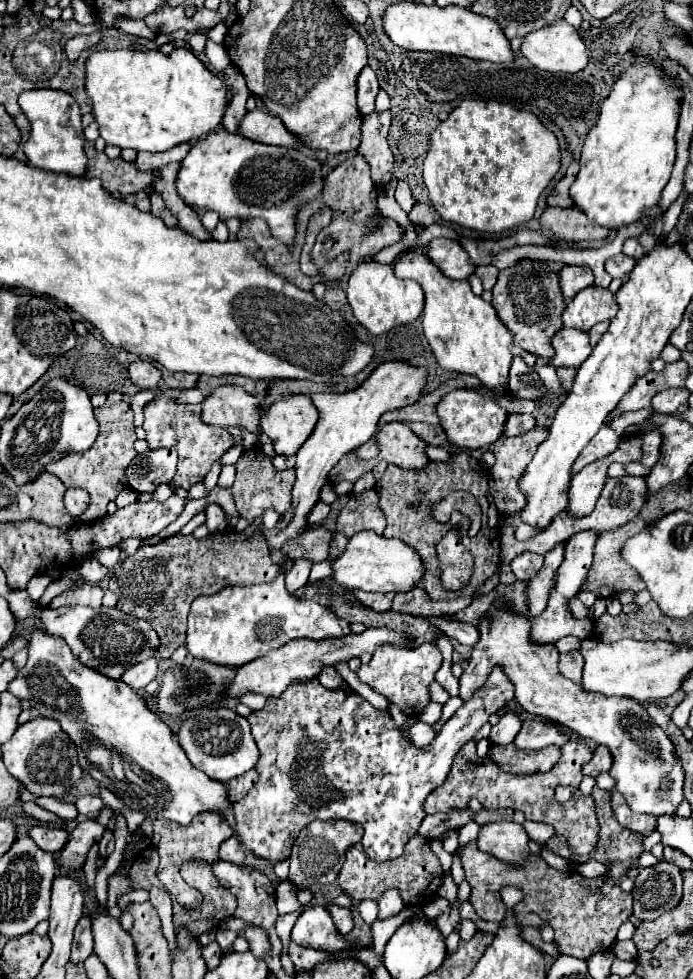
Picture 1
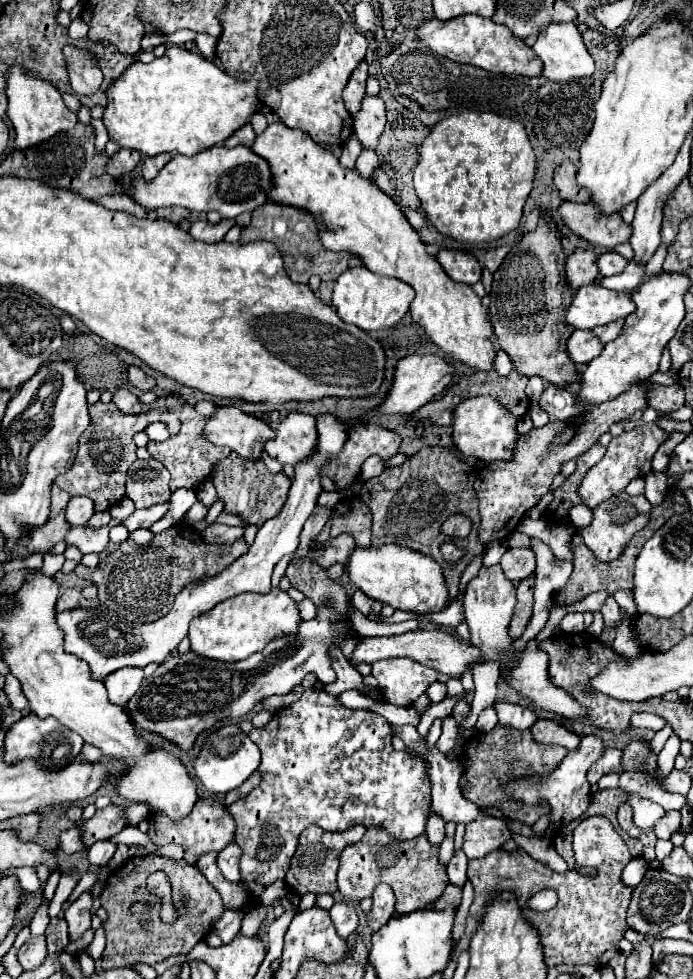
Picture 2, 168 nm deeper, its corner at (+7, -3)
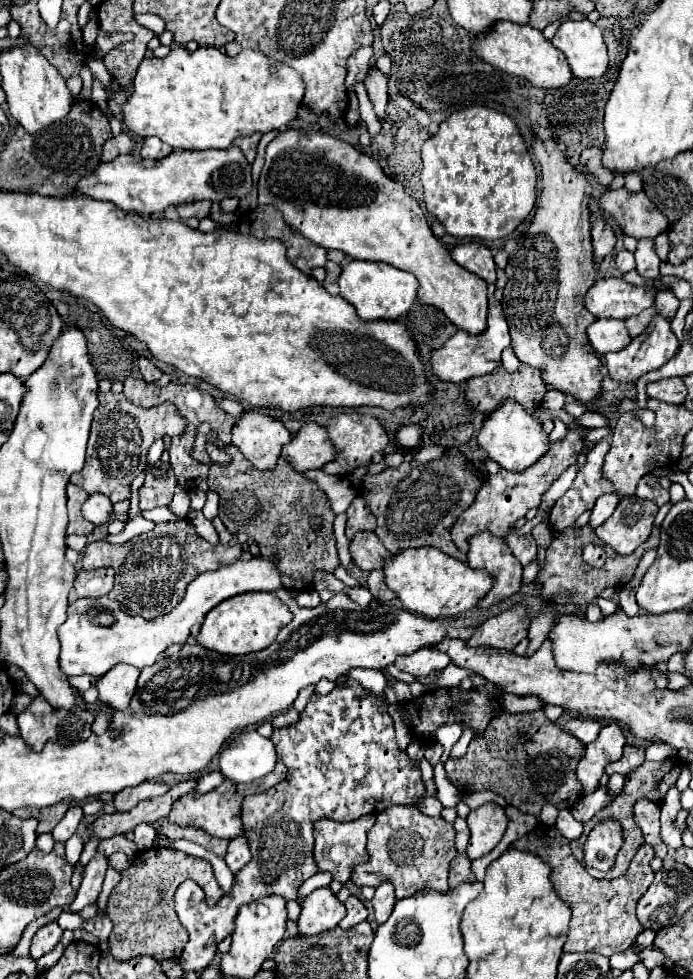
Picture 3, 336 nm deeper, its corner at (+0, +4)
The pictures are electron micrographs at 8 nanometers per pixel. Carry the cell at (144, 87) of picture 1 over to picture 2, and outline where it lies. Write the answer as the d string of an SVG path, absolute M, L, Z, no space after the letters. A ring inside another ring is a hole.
M170 47L170 53L152 63L136 61L110 85L102 119L110 139L120 147L136 149L148 157L158 153L194 157L200 151L222 145L236 129L250 123L262 105L258 81L244 73L228 75L198 53Z

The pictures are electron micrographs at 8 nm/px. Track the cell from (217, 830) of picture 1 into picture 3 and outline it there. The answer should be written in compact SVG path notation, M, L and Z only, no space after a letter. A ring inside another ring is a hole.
M225 780L221 786L217 786L215 790L207 792L207 794L191 792L191 794L185 794L179 800L175 800L167 820L171 824L177 824L177 826L199 828L199 830L203 830L203 832L207 832L209 836L215 836L215 838L231 840L231 838L243 834L241 800L243 800L243 796L237 792L237 786L231 784L231 780Z

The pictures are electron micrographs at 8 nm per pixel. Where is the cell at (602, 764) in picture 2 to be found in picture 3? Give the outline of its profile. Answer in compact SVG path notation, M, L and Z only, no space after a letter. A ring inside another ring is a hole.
M625 746L625 748L623 748L623 756L621 756L617 762L609 764L609 766L605 768L605 774L609 774L609 776L615 774L615 772L627 774L627 772L639 768L639 764L643 764L643 762L645 762L645 752L643 752L641 748Z

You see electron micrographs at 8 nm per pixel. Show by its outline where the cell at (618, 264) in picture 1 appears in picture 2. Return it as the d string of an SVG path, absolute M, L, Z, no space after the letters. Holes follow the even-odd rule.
M608 251L608 253L602 253L598 257L598 269L600 269L602 277L610 277L610 275L622 273L626 265L628 265L628 261L622 255L618 255L616 251Z

